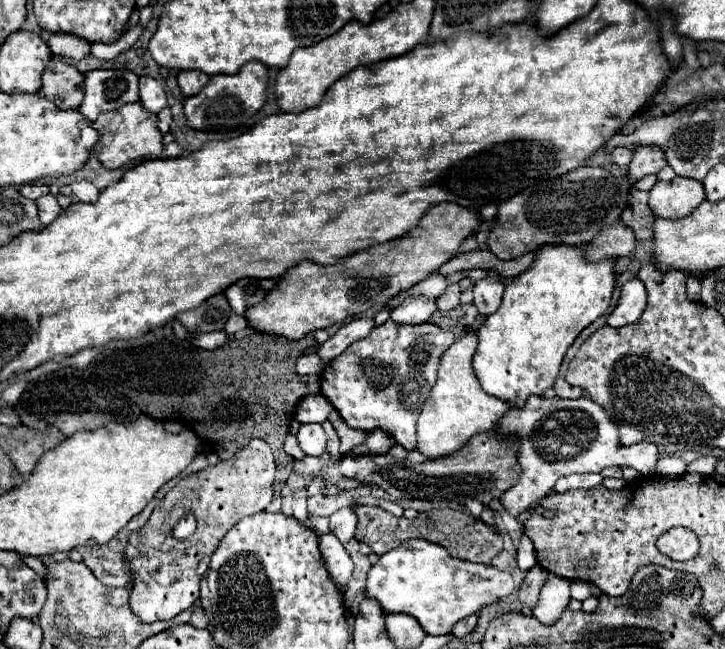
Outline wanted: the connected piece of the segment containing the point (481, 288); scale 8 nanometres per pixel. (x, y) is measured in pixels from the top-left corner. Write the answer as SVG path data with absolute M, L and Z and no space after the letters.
M491 271L491 277L479 281L473 285L473 293L475 293L475 305L479 309L481 315L491 315L493 311L499 309L501 305L501 297L503 297L503 289L505 285L499 281L499 275Z

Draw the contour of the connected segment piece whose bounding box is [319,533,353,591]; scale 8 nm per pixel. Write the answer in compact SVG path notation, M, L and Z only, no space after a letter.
M333 533L321 535L319 547L321 547L321 555L325 559L327 571L331 573L331 577L339 585L339 589L345 591L345 585L353 573L353 561L349 559L343 545L339 543L339 539Z

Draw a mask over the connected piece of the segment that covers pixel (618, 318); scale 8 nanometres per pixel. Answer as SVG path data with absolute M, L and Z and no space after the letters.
M629 279L623 287L621 287L621 297L617 307L613 309L613 313L607 317L607 325L609 327L625 327L629 323L635 323L643 309L647 305L647 293L645 293L645 285L641 279Z

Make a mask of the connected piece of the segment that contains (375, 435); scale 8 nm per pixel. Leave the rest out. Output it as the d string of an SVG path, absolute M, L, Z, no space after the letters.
M373 431L373 433L369 433L367 435L367 441L365 441L365 445L369 447L369 451L373 453L373 455L383 455L383 453L387 453L387 449L393 445L395 441L393 441L393 437L389 437L387 433L381 433L381 431Z

